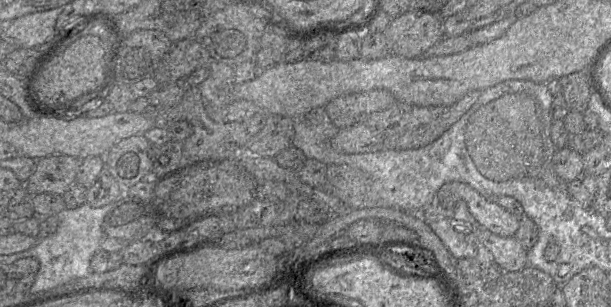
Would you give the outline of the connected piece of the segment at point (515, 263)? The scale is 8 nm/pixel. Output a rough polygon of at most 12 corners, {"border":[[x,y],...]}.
{"border":[[480,225],[476,236],[503,272],[527,266],[527,250],[514,236]]}

